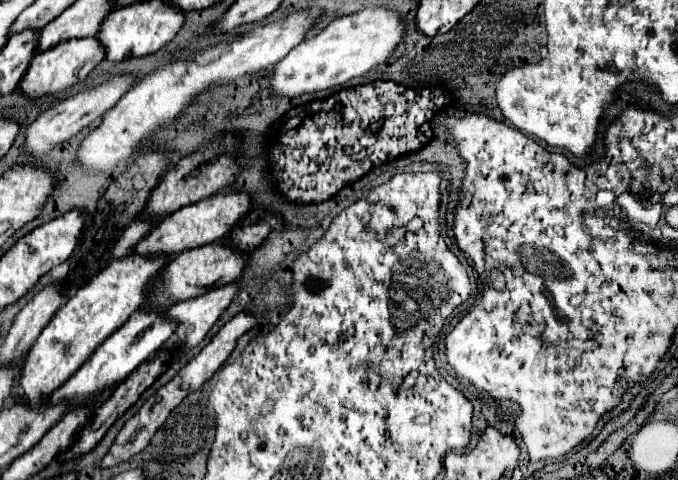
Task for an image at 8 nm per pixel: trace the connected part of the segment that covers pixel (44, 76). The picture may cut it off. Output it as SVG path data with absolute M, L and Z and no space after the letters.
M73 38L73 40L59 42L55 48L49 48L47 52L39 52L33 58L27 74L19 82L19 88L31 98L39 98L43 94L51 94L51 92L63 90L63 88L87 78L87 74L103 58L105 58L103 56L103 48L99 48L99 40L95 40L95 38Z

